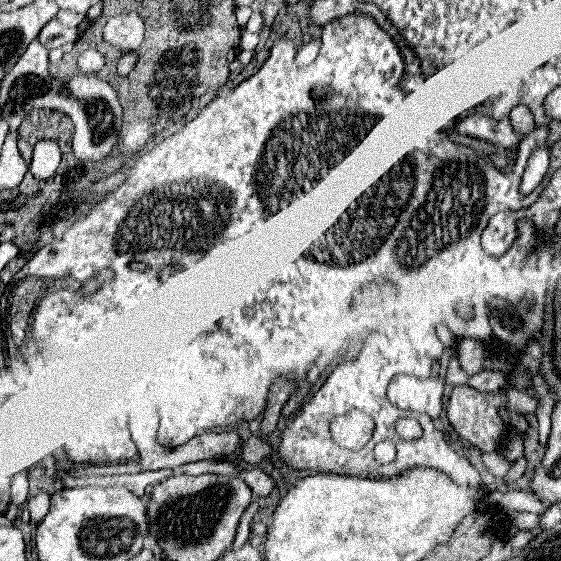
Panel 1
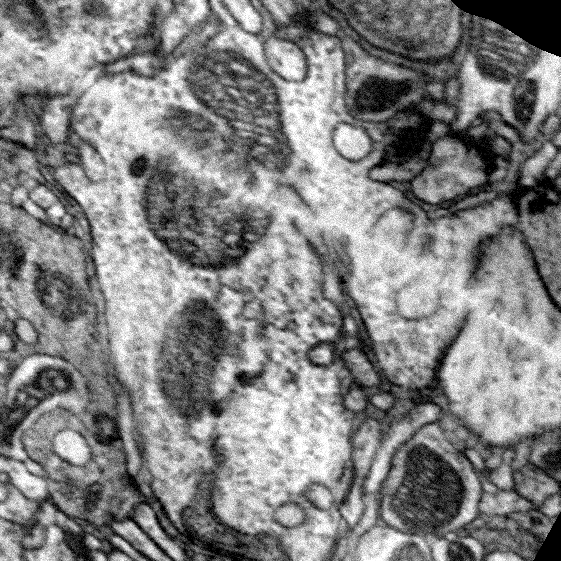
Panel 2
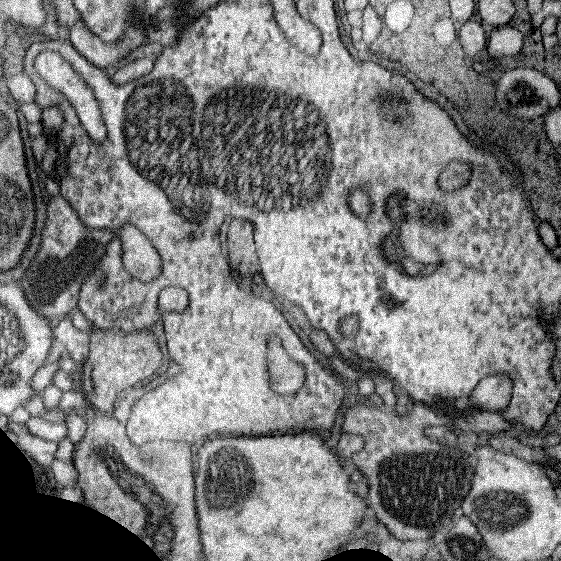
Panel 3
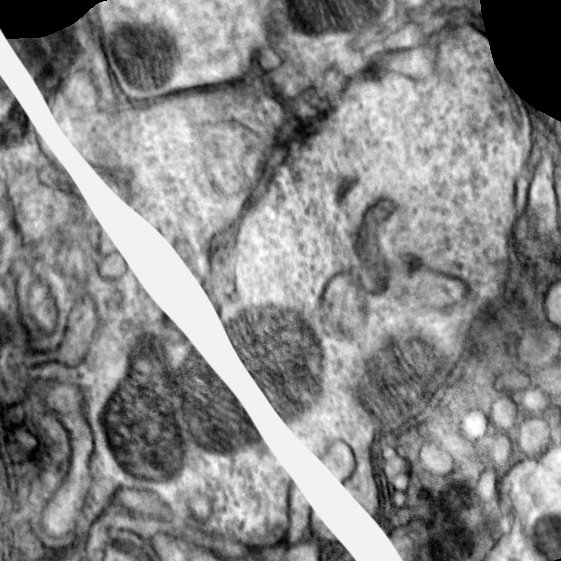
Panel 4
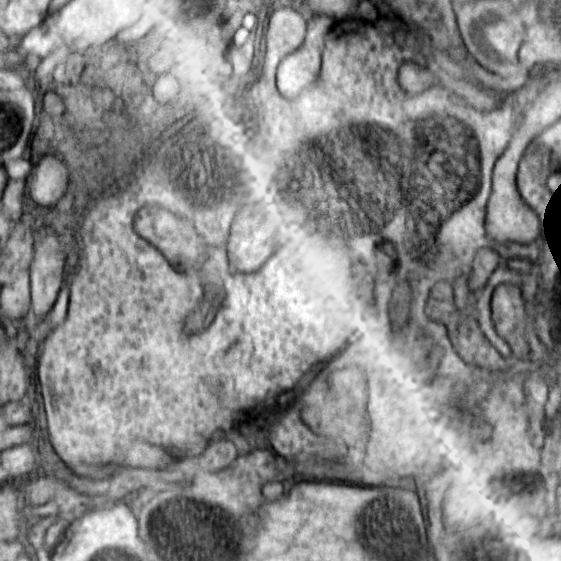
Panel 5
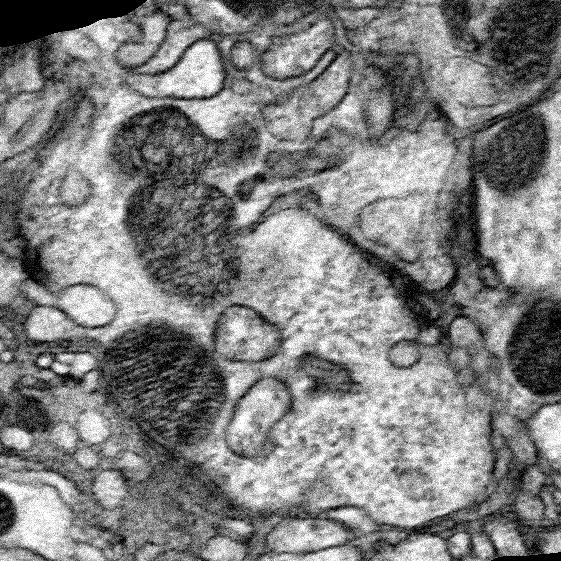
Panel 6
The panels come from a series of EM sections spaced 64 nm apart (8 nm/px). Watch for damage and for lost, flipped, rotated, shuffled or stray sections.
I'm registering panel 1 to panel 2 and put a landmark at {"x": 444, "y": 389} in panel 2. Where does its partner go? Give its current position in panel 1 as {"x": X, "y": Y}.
{"x": 284, "y": 489}

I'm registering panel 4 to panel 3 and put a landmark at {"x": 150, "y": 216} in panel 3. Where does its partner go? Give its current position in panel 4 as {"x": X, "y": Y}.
{"x": 108, "y": 357}

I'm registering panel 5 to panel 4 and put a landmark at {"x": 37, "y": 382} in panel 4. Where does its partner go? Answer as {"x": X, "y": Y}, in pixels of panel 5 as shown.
{"x": 525, "y": 241}

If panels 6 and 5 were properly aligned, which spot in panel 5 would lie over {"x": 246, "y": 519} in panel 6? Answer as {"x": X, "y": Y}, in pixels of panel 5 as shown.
{"x": 72, "y": 210}

